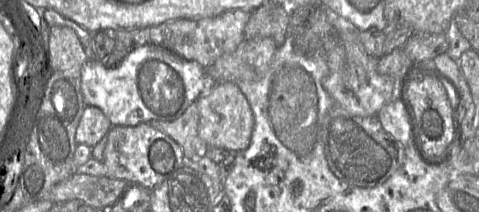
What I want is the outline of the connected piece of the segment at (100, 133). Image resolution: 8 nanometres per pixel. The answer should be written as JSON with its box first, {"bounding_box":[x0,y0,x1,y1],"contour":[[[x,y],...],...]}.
{"bounding_box":[76,105,111,147],"contour":[[[87,105],[76,130],[76,143],[93,147],[111,128],[110,120],[100,108]]]}

